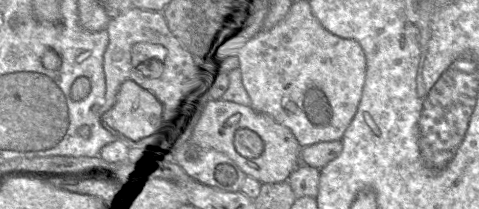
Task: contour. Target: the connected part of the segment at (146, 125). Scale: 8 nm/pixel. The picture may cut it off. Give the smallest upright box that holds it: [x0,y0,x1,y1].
[101,80,161,140]

